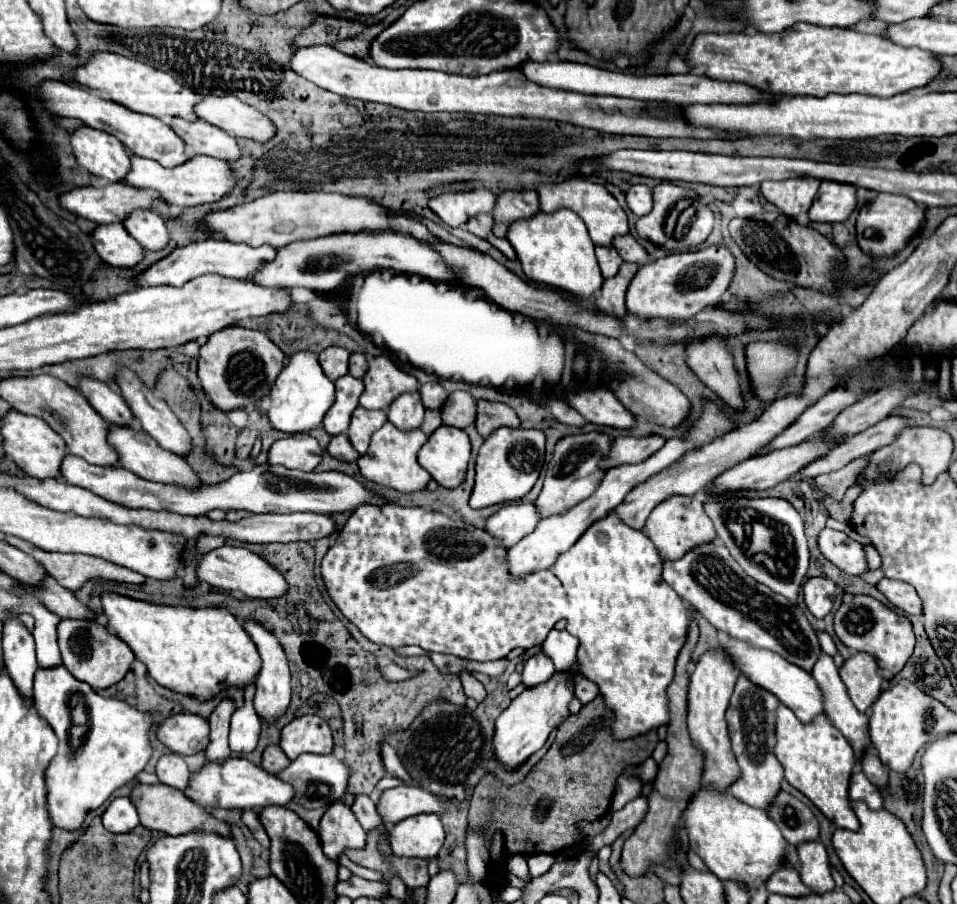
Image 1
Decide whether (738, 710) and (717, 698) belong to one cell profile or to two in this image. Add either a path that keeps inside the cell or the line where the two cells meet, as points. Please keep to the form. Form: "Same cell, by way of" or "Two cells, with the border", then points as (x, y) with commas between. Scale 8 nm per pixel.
Two cells, with the border (736, 782), (741, 778), (741, 770), (739, 764), (737, 763), (735, 754), (732, 752), (731, 749), (731, 738), (729, 735), (725, 715), (739, 675)

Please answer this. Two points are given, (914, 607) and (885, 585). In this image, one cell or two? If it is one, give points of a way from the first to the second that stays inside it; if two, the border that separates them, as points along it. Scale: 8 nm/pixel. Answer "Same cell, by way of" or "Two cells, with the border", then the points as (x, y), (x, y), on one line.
Same cell, by way of (913, 609), (897, 599)

